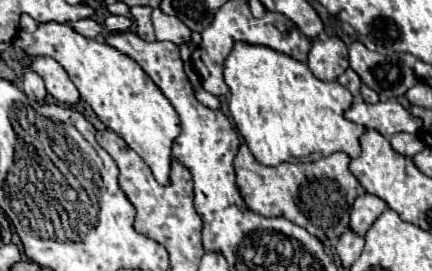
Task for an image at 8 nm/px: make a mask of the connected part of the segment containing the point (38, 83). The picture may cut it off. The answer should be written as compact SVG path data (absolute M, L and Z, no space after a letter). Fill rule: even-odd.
M24 69L24 93L36 101L36 103L46 103L46 87L44 81L38 73L32 73L30 69Z

